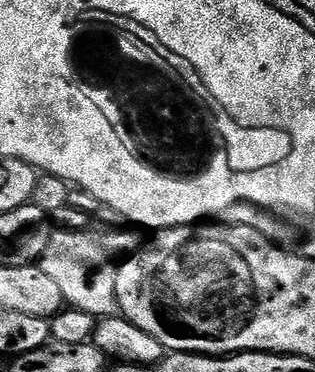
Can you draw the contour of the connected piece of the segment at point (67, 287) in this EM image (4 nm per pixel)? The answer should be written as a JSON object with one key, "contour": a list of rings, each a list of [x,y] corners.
{"contour":[[[132,227],[123,231],[92,232],[53,232],[38,264],[42,271],[46,271],[48,278],[61,289],[65,302],[71,308],[86,311],[98,319],[115,317],[118,313],[116,304],[118,262],[125,255],[131,255],[141,248],[142,240],[140,241],[139,237],[141,234]]]}

